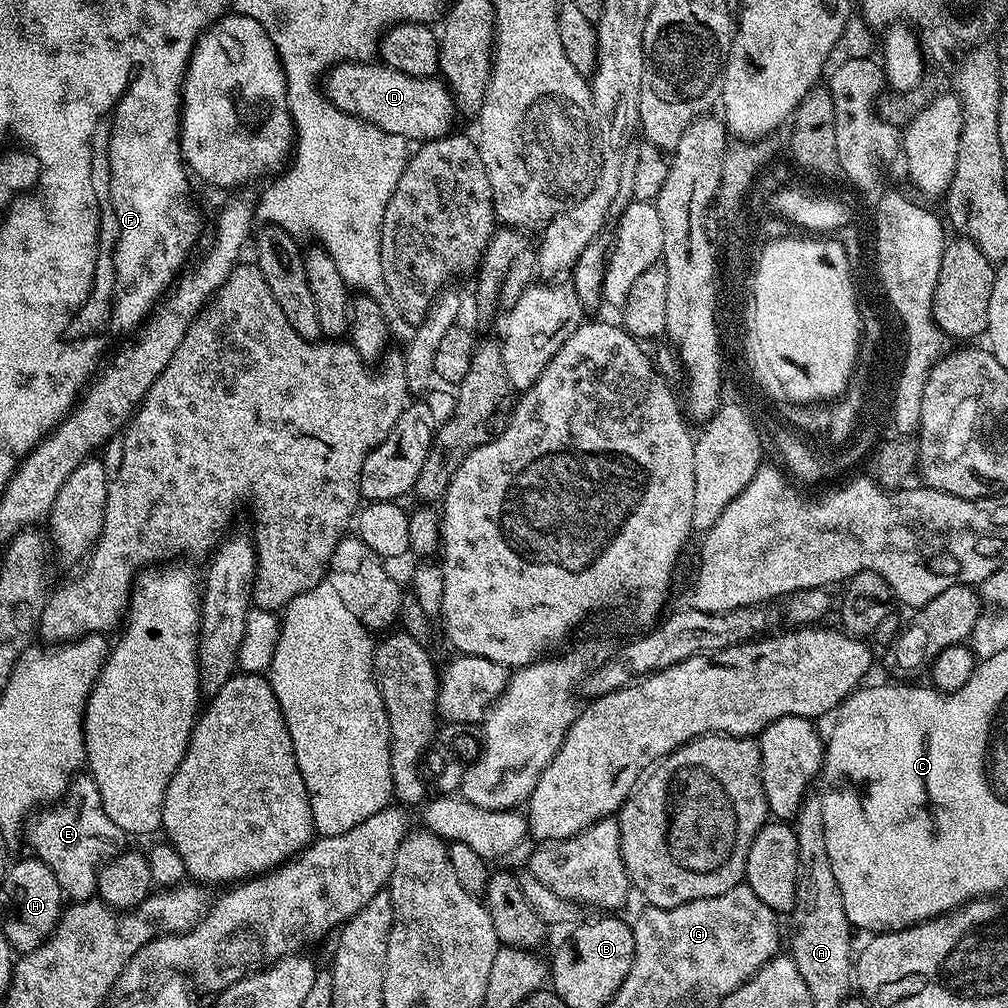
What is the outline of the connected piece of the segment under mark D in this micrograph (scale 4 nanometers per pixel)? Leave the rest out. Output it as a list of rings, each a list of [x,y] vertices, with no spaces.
[[[383,62],[376,64],[336,64],[331,65],[327,73],[328,81],[322,84],[322,91],[338,110],[365,120],[374,128],[381,128],[390,134],[398,134],[409,142],[423,142],[436,140],[440,136],[447,136],[453,131],[452,119],[458,116],[456,101],[452,99],[448,85],[438,78],[425,78],[402,74],[398,70],[388,67]]]

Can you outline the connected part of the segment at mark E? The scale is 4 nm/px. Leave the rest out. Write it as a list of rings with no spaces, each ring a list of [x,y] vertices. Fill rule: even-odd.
[[[77,775],[69,783],[63,794],[62,802],[45,807],[35,819],[31,821],[31,824],[33,823],[32,829],[30,829],[31,824],[27,829],[27,832],[29,831],[28,840],[32,843],[33,850],[36,851],[33,852],[35,859],[40,860],[46,866],[50,866],[54,878],[58,878],[58,886],[61,892],[69,901],[93,899],[96,896],[97,874],[109,860],[125,851],[126,834],[118,826],[114,826],[114,822],[110,822],[110,817],[107,816],[106,810],[102,806],[102,798],[98,794],[98,786],[92,781],[91,775]]]

